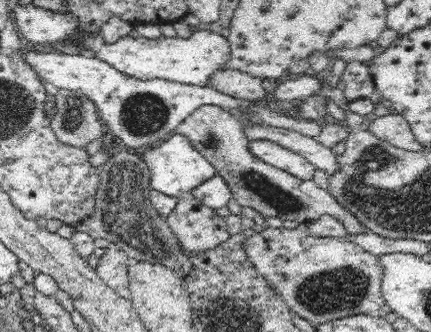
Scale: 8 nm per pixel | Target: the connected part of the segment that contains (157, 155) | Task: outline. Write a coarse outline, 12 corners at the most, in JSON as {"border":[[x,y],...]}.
{"border":[[186,136],[140,152],[150,189],[180,198],[217,175]]}

